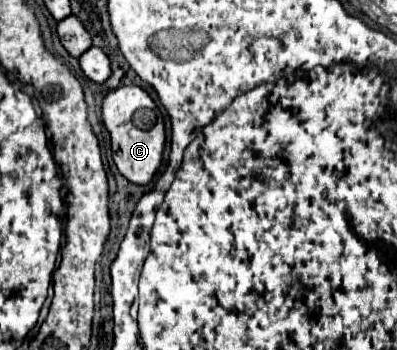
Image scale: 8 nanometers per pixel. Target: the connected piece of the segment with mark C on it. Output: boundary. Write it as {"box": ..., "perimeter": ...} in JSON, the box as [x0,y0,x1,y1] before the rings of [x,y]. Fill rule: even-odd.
{"box":[102,85,166,185],"perimeter":[[[128,85],[128,87],[120,87],[116,91],[110,91],[104,97],[102,103],[102,121],[110,133],[110,141],[112,141],[112,159],[118,167],[118,171],[134,185],[148,185],[156,171],[162,165],[162,155],[164,155],[164,145],[166,145],[166,133],[164,133],[164,122],[161,115],[157,117],[156,123],[150,131],[142,131],[138,127],[134,127],[132,123],[132,115],[134,111],[148,107],[148,109],[158,109],[156,103],[152,101],[152,97],[136,85]]]}

